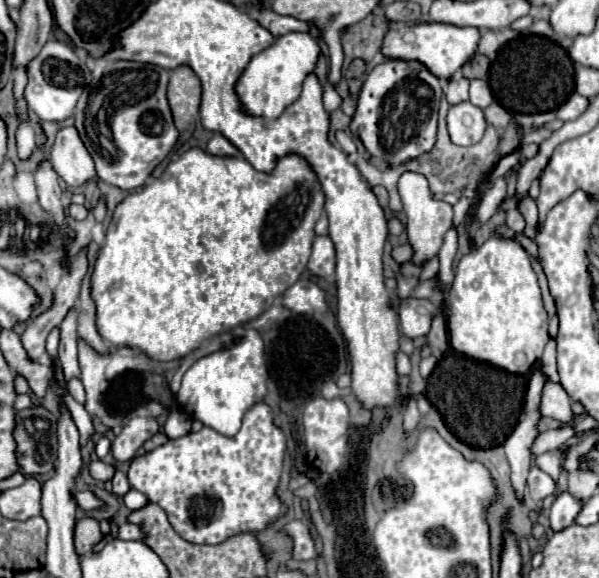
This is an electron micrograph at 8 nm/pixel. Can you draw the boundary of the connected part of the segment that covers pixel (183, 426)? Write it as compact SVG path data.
M183 411L169 413L167 423L165 423L165 435L169 439L177 439L181 435L187 435L189 431L191 431L191 419L189 419L189 415L185 415Z

